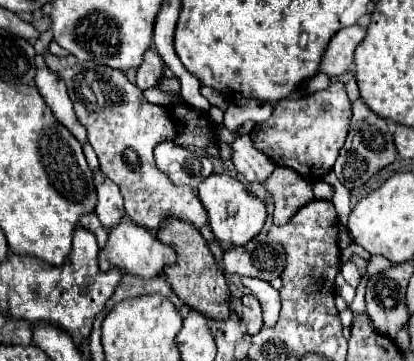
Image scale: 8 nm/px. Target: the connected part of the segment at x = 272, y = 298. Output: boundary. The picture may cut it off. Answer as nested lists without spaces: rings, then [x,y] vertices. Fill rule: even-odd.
[[[242,278],[242,284],[258,298],[262,304],[262,316],[264,316],[264,326],[272,328],[278,320],[280,312],[280,294],[270,286],[270,282],[264,282],[260,278]]]

